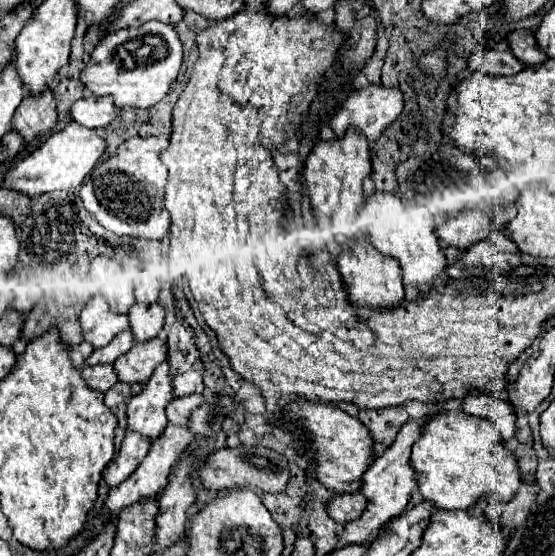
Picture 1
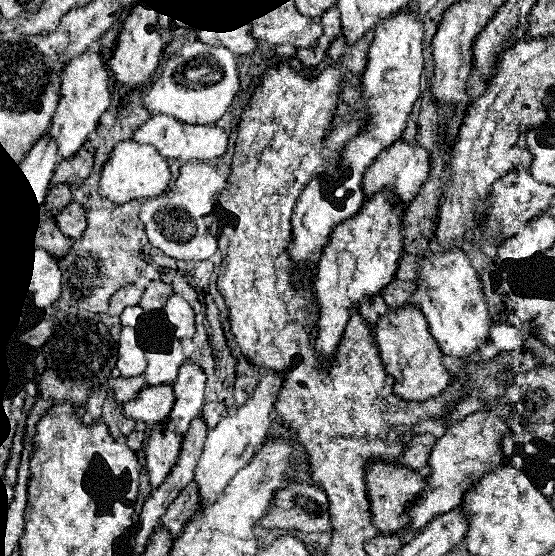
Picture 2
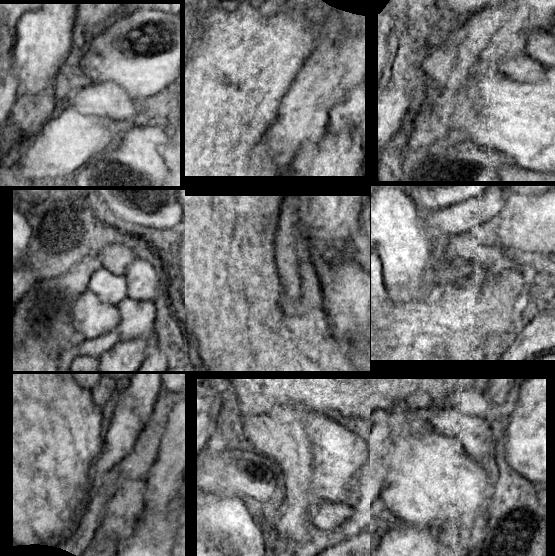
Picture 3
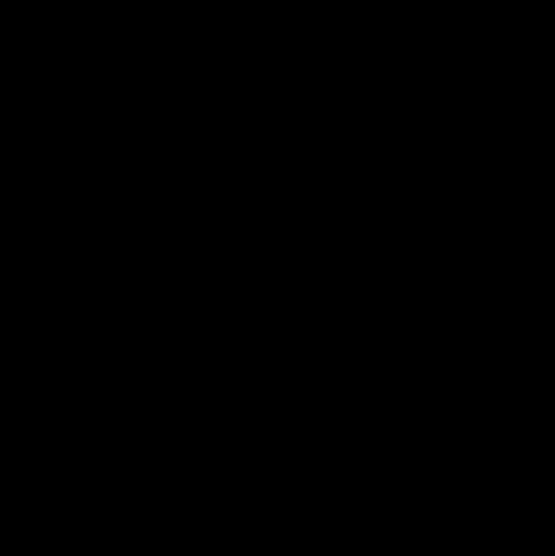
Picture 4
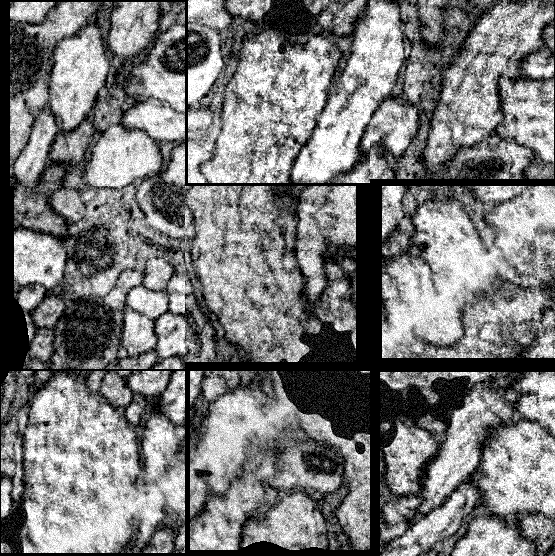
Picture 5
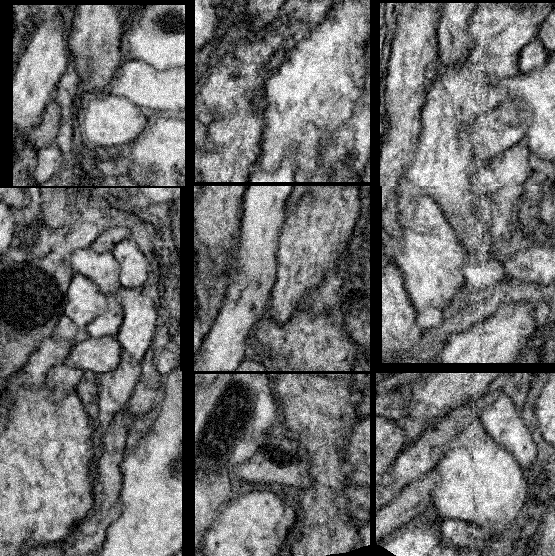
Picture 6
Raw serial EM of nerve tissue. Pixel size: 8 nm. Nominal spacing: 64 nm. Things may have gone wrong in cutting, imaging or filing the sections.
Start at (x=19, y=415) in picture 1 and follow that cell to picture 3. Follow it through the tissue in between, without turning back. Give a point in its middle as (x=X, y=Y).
(x=40, y=431)

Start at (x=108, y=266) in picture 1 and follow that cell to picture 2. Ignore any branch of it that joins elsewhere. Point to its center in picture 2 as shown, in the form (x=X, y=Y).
(x=156, y=294)

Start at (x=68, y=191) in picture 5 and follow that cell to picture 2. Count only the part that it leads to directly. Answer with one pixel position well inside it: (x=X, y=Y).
(x=73, y=222)

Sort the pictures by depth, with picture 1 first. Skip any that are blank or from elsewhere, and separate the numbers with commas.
1, 3, 5, 2, 6

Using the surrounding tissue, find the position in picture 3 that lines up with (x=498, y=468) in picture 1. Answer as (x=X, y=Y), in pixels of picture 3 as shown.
(x=459, y=480)

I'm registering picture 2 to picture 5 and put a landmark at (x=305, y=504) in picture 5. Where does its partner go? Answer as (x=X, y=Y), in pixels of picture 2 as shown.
(x=285, y=542)

